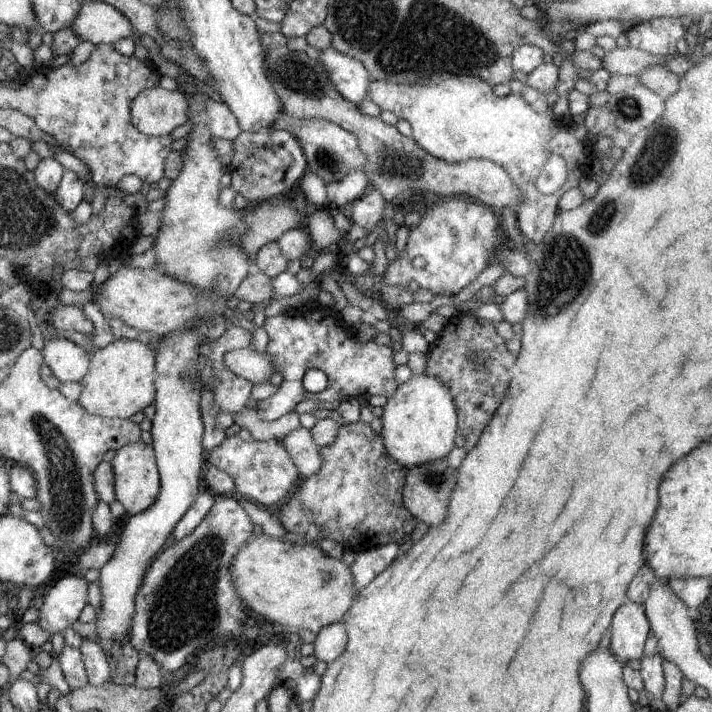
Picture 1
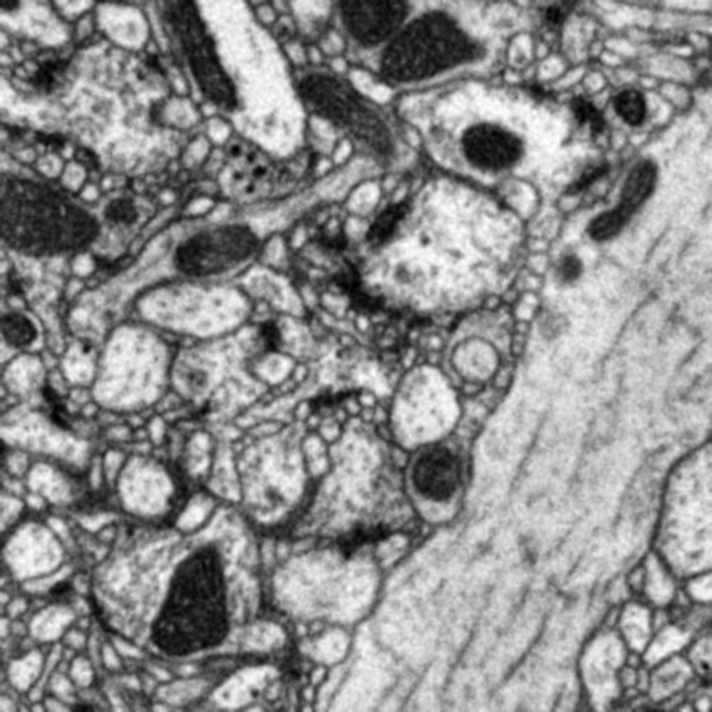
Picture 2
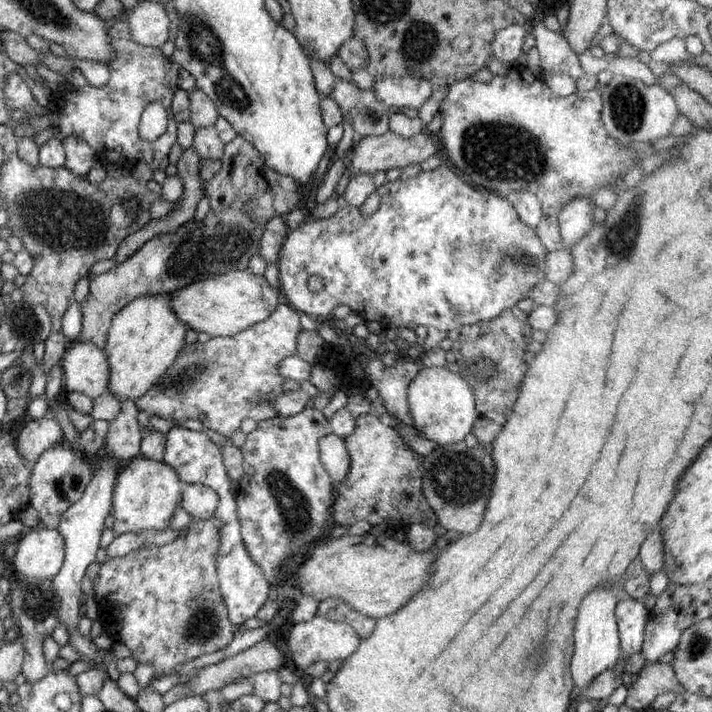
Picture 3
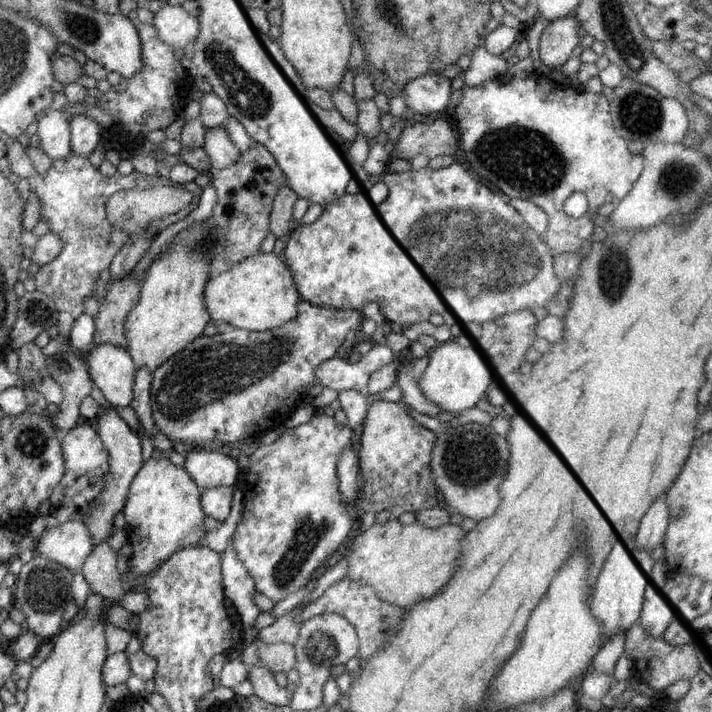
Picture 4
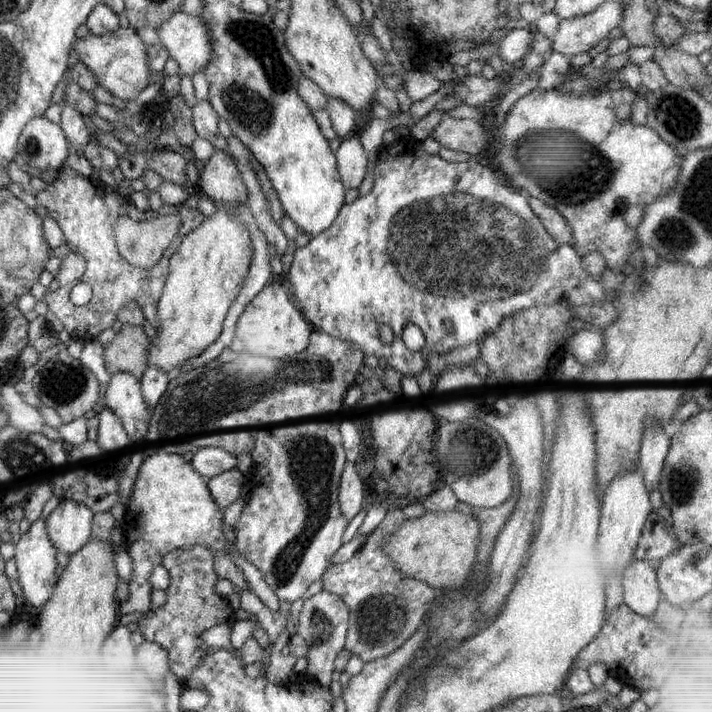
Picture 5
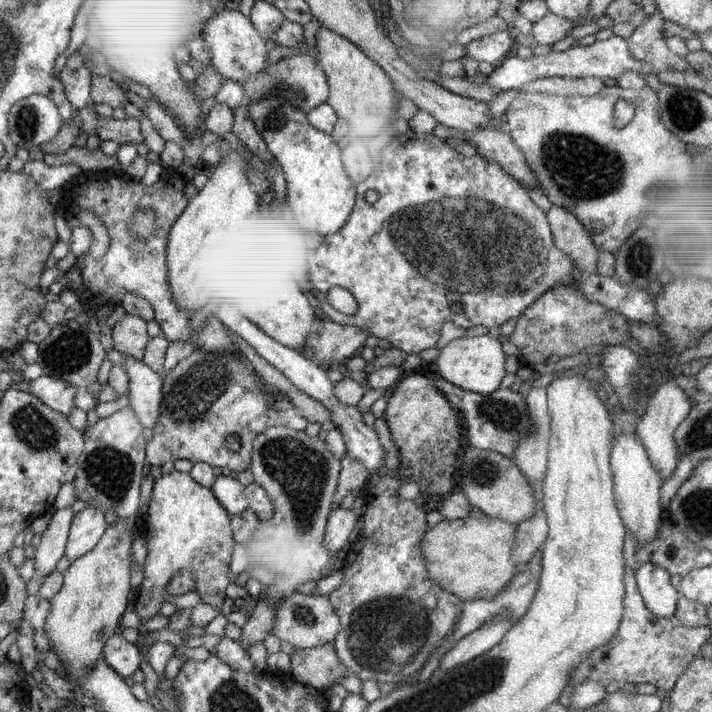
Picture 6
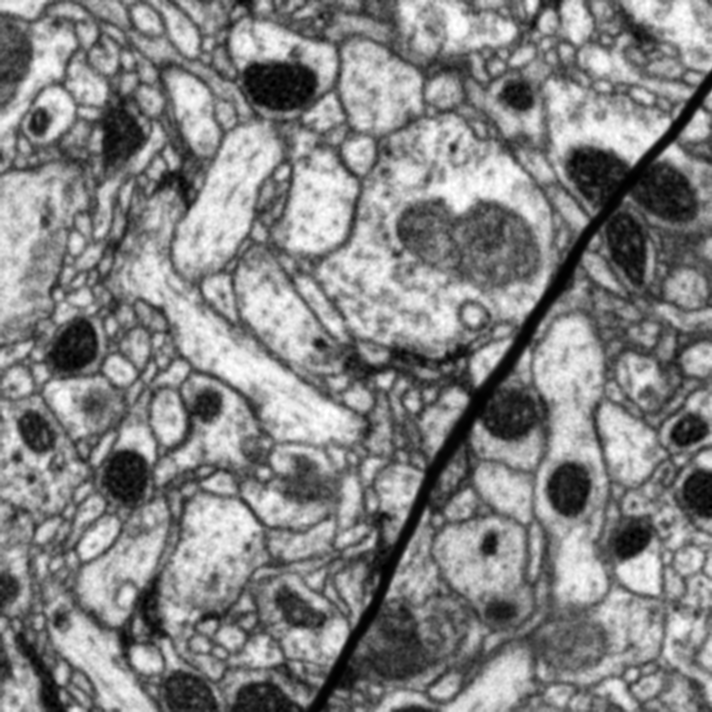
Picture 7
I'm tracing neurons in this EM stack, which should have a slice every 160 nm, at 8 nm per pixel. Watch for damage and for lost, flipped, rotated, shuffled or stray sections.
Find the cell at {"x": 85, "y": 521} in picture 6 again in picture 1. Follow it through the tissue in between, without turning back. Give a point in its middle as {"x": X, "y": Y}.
{"x": 16, "y": 554}

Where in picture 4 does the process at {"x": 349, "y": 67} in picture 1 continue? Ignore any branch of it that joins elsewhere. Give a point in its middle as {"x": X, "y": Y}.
{"x": 427, "y": 94}

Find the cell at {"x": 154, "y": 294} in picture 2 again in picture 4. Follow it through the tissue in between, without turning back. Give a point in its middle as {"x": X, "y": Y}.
{"x": 260, "y": 295}

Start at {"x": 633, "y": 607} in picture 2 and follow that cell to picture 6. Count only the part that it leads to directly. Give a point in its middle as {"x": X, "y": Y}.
{"x": 659, "y": 594}

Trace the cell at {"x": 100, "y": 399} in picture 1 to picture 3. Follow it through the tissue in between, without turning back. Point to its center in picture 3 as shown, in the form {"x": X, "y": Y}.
{"x": 145, "y": 341}

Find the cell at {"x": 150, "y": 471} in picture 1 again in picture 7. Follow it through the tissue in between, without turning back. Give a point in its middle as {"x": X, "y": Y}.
{"x": 221, "y": 543}

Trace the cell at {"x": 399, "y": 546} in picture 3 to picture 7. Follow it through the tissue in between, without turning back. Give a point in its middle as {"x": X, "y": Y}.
{"x": 487, "y": 560}

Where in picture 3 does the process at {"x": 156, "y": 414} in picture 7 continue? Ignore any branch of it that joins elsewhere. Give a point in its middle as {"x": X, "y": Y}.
{"x": 86, "y": 369}

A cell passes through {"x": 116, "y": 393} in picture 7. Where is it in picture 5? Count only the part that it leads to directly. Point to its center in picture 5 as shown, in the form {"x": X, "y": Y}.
{"x": 23, "y": 417}

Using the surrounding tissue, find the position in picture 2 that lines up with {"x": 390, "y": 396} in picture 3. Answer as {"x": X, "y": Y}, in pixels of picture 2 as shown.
{"x": 383, "y": 393}

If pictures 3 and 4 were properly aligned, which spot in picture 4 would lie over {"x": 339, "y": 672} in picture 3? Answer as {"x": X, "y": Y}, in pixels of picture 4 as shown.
{"x": 338, "y": 674}

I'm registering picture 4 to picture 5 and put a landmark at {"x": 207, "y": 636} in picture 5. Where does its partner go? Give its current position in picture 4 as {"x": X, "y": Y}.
{"x": 207, "y": 644}

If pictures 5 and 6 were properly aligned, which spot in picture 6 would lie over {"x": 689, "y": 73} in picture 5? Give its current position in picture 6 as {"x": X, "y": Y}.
{"x": 673, "y": 64}

